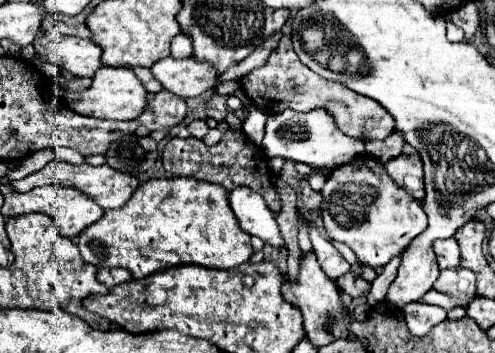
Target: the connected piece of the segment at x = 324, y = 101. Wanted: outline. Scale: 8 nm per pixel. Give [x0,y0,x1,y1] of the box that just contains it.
[241,34,393,140]

